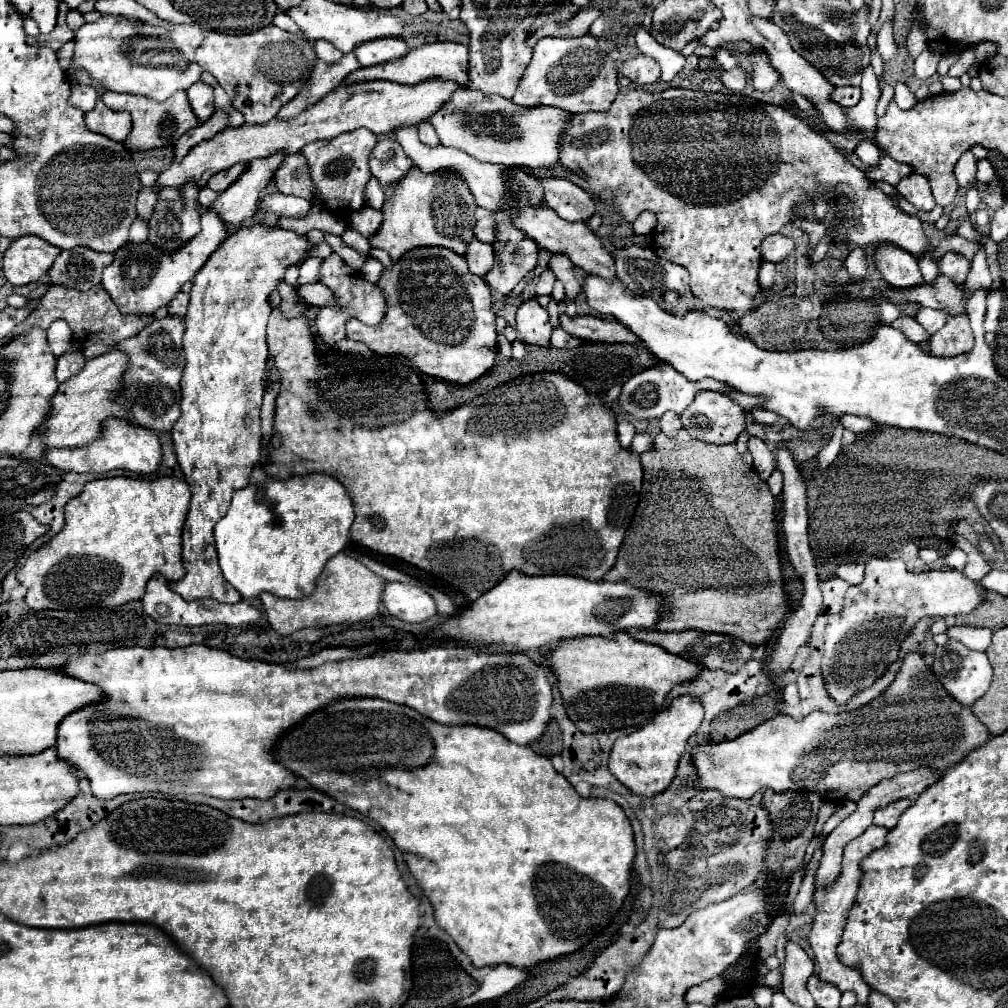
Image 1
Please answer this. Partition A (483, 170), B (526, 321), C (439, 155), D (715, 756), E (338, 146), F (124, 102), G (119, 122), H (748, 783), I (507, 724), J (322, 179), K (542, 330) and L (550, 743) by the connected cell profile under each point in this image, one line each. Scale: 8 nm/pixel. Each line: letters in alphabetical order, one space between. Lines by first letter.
A C
B K
D H
E J
F
G
I
L

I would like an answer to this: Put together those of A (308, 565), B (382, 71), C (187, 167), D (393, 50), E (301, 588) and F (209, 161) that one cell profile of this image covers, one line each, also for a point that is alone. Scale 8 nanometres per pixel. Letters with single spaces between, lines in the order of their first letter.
A E
B
C F
D

